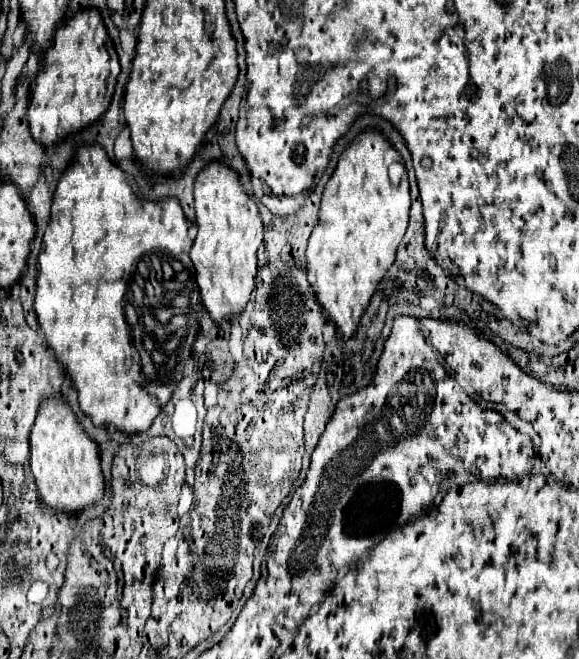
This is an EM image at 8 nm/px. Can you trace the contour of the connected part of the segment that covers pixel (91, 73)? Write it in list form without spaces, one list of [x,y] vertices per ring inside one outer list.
[[[80,10],[66,22],[66,26],[56,30],[54,44],[44,56],[42,70],[36,76],[36,86],[28,106],[32,138],[48,148],[64,140],[68,134],[76,134],[98,122],[110,106],[118,74],[118,54],[98,10]]]

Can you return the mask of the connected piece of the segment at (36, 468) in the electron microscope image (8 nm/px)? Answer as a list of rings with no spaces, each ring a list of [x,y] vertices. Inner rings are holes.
[[[62,398],[42,402],[30,434],[30,470],[42,502],[60,514],[78,514],[104,496],[100,452]]]

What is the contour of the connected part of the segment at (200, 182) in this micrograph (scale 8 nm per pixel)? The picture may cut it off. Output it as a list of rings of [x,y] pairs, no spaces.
[[[210,162],[198,174],[194,200],[198,236],[194,240],[190,258],[196,268],[201,304],[220,326],[224,320],[244,312],[254,290],[254,278],[258,270],[256,252],[262,242],[262,220],[254,200],[246,196],[238,174],[220,162]]]

